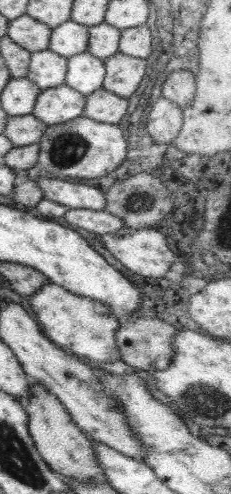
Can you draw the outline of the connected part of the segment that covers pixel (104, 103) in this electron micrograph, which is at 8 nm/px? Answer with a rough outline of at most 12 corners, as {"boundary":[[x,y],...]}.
{"boundary":[[102,87],[86,95],[83,116],[117,125],[127,101]]}

